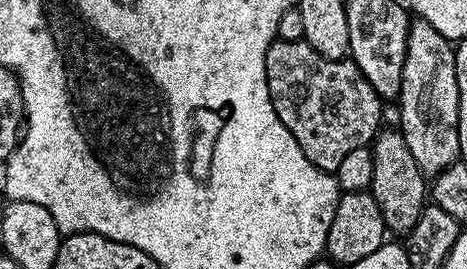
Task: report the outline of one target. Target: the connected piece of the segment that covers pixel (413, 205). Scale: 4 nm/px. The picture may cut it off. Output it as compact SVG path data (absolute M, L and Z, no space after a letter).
M381 129L372 139L370 149L374 160L370 192L378 204L378 212L382 212L384 229L392 236L407 236L418 222L418 216L422 216L426 205L426 176L418 168L399 129Z

